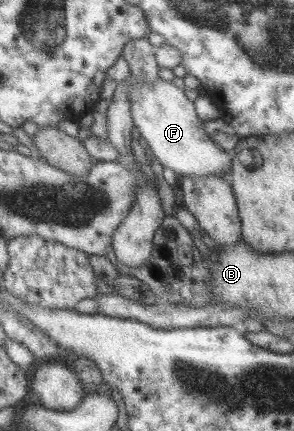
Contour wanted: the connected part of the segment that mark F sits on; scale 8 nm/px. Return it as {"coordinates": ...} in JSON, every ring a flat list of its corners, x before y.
{"coordinates":[[130,75,128,100,133,126,138,128,140,137,148,144,151,154,163,168,170,168,182,177,204,177,230,172,230,152,224,152,206,136,193,102,172,81,158,78,154,83,144,83]]}

